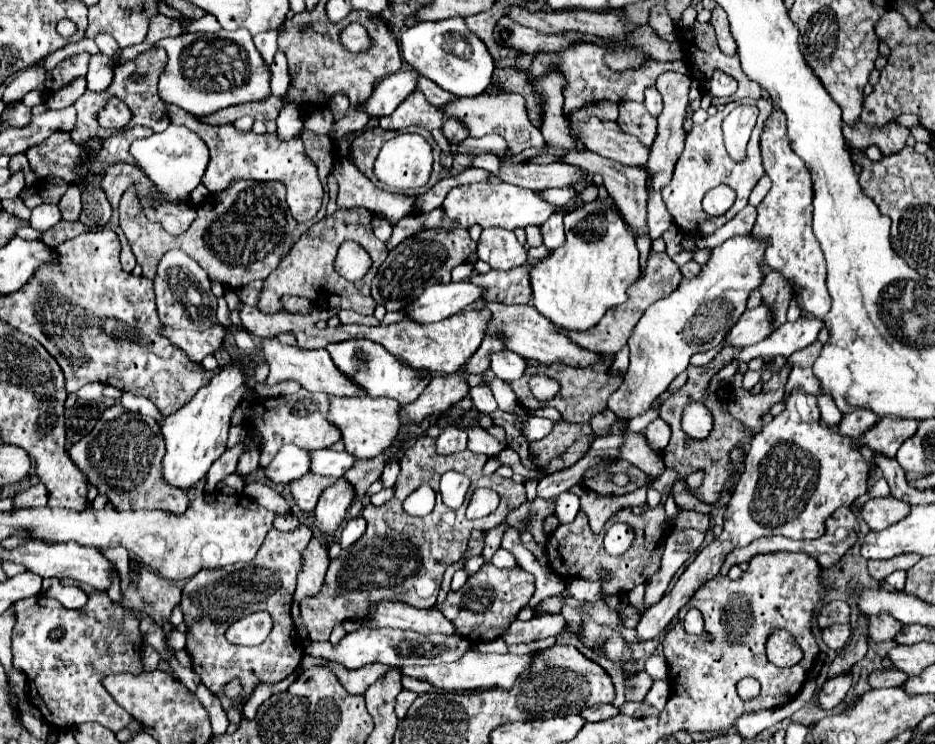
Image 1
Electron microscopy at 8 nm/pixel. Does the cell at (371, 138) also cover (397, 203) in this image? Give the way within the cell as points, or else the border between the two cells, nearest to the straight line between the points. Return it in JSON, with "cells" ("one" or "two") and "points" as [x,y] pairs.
{"cells":"two","points":[[354,163],[354,165],[357,166],[357,168],[361,172],[363,172],[363,174],[365,174],[365,176],[368,176],[376,185],[379,184]]}

